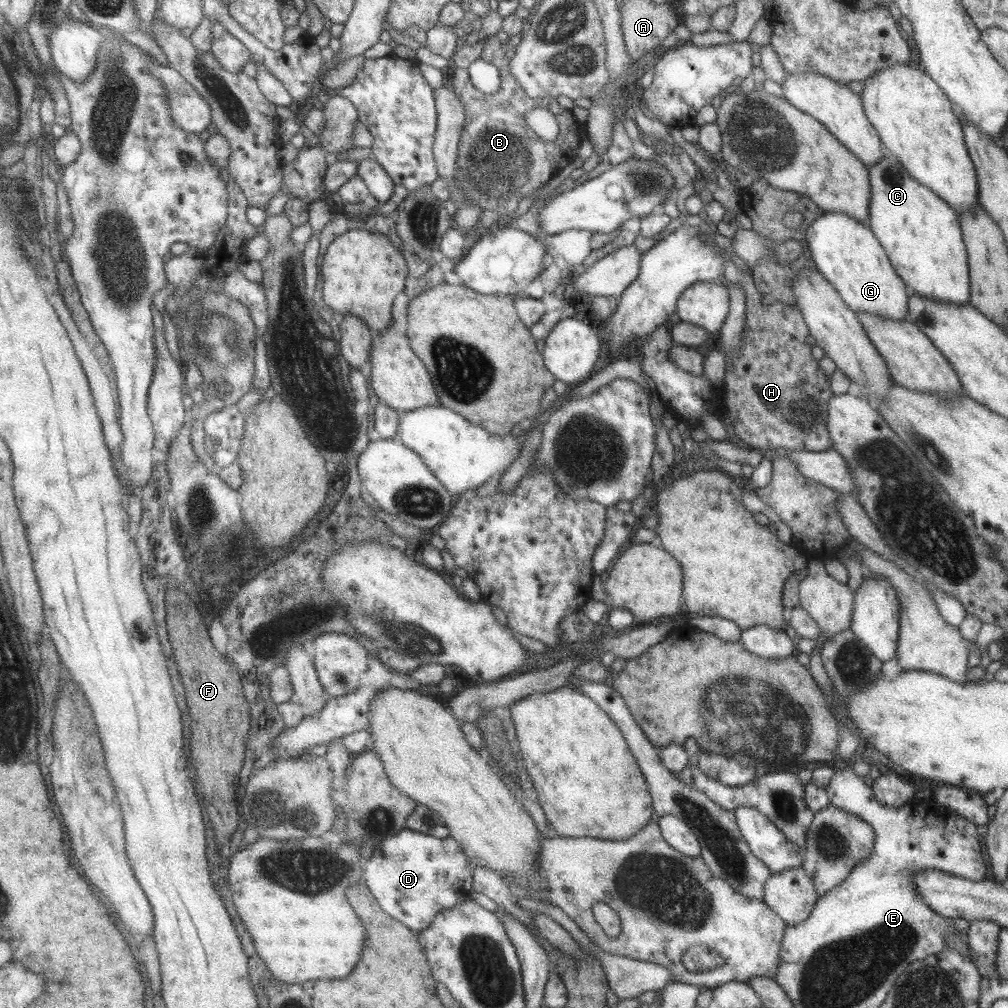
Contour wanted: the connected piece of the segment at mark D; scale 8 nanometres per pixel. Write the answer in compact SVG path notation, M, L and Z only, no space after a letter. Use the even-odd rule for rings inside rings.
M411 829L399 831L396 835L387 837L375 846L372 857L366 861L366 884L376 896L380 905L393 918L409 925L413 931L425 930L445 909L470 899L472 888L473 865L467 860L467 854L458 842L451 837L437 838L435 835L417 832Z

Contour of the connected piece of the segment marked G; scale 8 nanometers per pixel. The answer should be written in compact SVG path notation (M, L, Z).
M823 211L804 230L805 250L821 276L853 311L906 320L906 285L897 276L868 225L837 211Z

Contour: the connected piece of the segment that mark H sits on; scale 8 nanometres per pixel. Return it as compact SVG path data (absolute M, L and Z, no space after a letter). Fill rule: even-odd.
M725 260L725 264L722 264L722 276L731 284L738 284L743 291L745 297L745 312L744 323L740 334L740 345L736 355L732 355L732 350L727 347L723 347L724 358L724 376L723 376L723 406L725 407L727 418L729 418L729 426L735 434L735 439L741 440L750 448L754 448L765 453L775 451L777 448L783 448L783 450L805 450L807 452L823 452L823 450L831 449L830 440L827 434L827 427L825 426L826 408L829 397L833 395L831 389L829 389L829 376L823 375L821 369L818 367L818 361L813 359L810 355L809 345L803 343L804 338L808 335L808 330L805 326L805 321L801 316L801 313L795 306L786 305L781 301L777 301L773 305L764 305L762 303L762 295L753 285L752 278L742 272L731 260Z

